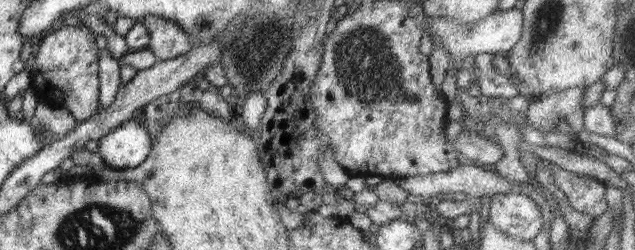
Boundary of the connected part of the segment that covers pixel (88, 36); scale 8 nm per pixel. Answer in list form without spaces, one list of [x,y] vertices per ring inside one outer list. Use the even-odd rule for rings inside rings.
[[[56,25],[44,34],[43,43],[31,58],[31,86],[39,100],[67,108],[77,122],[88,119],[99,105],[98,58],[96,34],[88,27]]]

